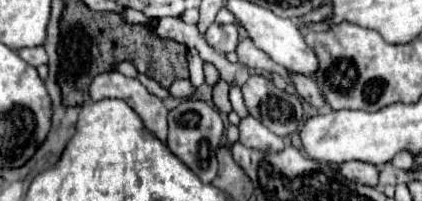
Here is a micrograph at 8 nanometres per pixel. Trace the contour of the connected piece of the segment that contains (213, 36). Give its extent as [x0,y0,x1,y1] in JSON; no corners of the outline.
[205,23,237,53]

